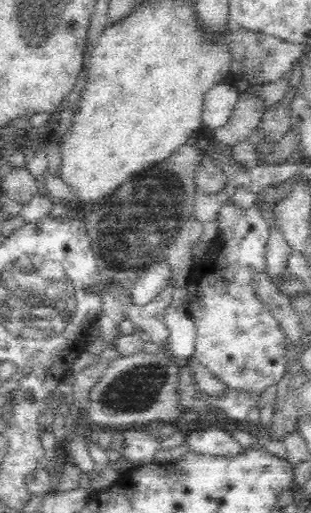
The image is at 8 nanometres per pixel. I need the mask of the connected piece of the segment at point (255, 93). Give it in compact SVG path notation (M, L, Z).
M265 80L254 81L247 88L238 89L237 100L233 104L226 124L216 129L217 143L223 149L244 138L250 138L262 122L265 100L261 100L259 92Z

